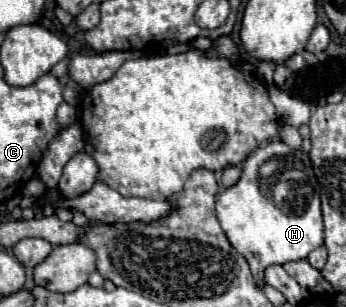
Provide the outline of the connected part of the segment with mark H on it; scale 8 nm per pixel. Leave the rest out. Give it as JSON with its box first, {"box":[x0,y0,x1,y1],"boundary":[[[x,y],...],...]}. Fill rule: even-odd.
{"box":[216,141,324,285],"boundary":[[[278,141],[278,143],[268,143],[268,145],[264,145],[264,147],[258,147],[258,149],[254,149],[254,153],[250,153],[250,157],[244,161],[244,165],[242,165],[242,177],[240,177],[240,181],[236,183],[236,185],[232,185],[232,187],[228,187],[228,189],[224,189],[220,195],[218,195],[218,199],[216,199],[216,213],[218,213],[218,221],[220,221],[220,225],[222,225],[222,229],[224,229],[224,233],[226,233],[226,237],[228,237],[228,241],[232,243],[232,247],[240,253],[240,255],[244,255],[246,257],[246,261],[248,261],[248,265],[250,265],[250,269],[252,269],[252,277],[254,277],[254,283],[256,285],[262,285],[264,283],[264,269],[268,267],[268,265],[282,265],[282,263],[286,263],[286,261],[298,261],[298,259],[306,259],[308,257],[308,253],[312,251],[312,249],[316,249],[316,247],[320,247],[322,243],[324,243],[324,227],[322,227],[322,211],[320,211],[320,189],[318,189],[318,181],[316,181],[316,177],[314,177],[314,171],[312,171],[312,165],[310,165],[310,161],[308,161],[308,155],[306,153],[300,153],[300,151],[294,151],[294,149],[290,149],[286,143],[282,143],[282,141]],[[268,161],[276,161],[276,163],[280,163],[280,169],[278,169],[278,177],[276,177],[276,173],[268,179],[262,179],[260,177],[260,167],[264,165],[264,163],[268,163]],[[288,169],[296,169],[296,179],[294,177],[288,177]],[[282,173],[288,177],[288,179],[284,179],[284,181],[294,181],[294,185],[292,185],[292,189],[290,189],[290,193],[286,195],[286,199],[282,201],[282,203],[276,203],[274,199],[272,199],[272,193],[268,193],[268,181],[280,181],[282,179]]]}

